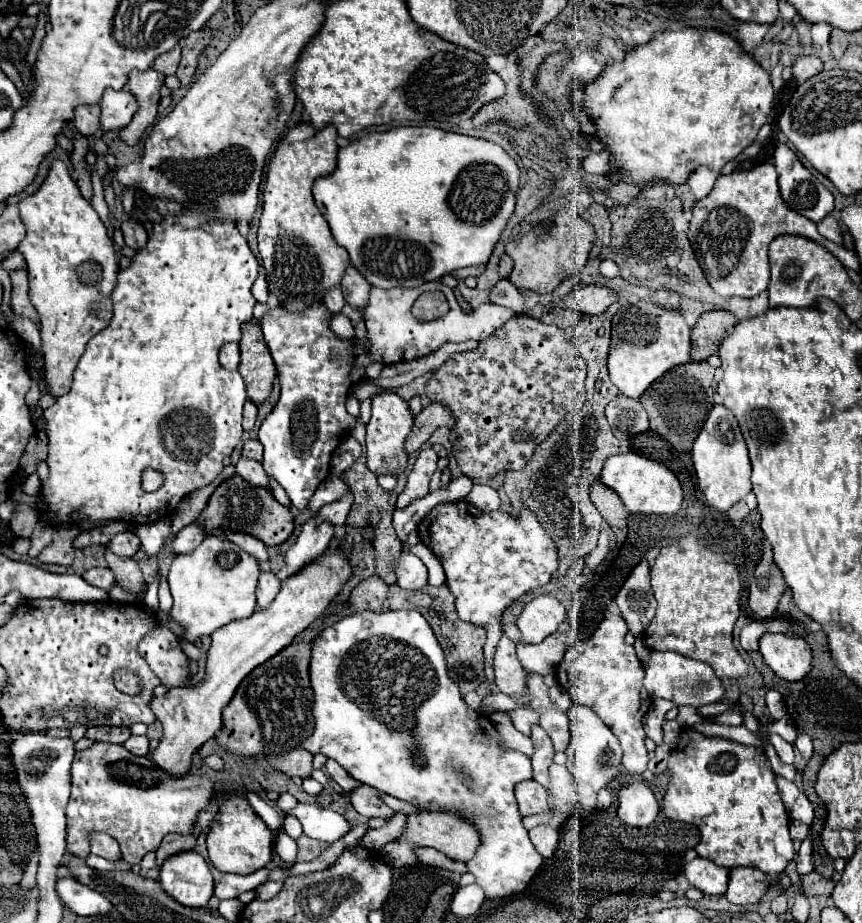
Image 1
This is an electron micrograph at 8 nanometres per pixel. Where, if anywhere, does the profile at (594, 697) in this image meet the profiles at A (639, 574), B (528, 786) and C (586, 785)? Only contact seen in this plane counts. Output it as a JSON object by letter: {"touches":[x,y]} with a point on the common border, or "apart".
{"A":{"touches":[625,622]},"B":"apart","C":{"touches":[608,727]}}

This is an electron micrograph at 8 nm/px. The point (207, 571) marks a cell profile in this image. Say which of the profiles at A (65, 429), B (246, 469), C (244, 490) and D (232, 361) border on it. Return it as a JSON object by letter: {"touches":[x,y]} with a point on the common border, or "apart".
{"A":"apart","B":"apart","C":{"touches":[214,534]},"D":"apart"}

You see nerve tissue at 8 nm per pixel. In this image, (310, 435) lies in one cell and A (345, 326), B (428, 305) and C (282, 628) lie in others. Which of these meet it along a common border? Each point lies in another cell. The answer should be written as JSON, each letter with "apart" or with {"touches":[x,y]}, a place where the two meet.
{"A":{"touches":[334,333]},"B":{"touches":[437,317]},"C":"apart"}

